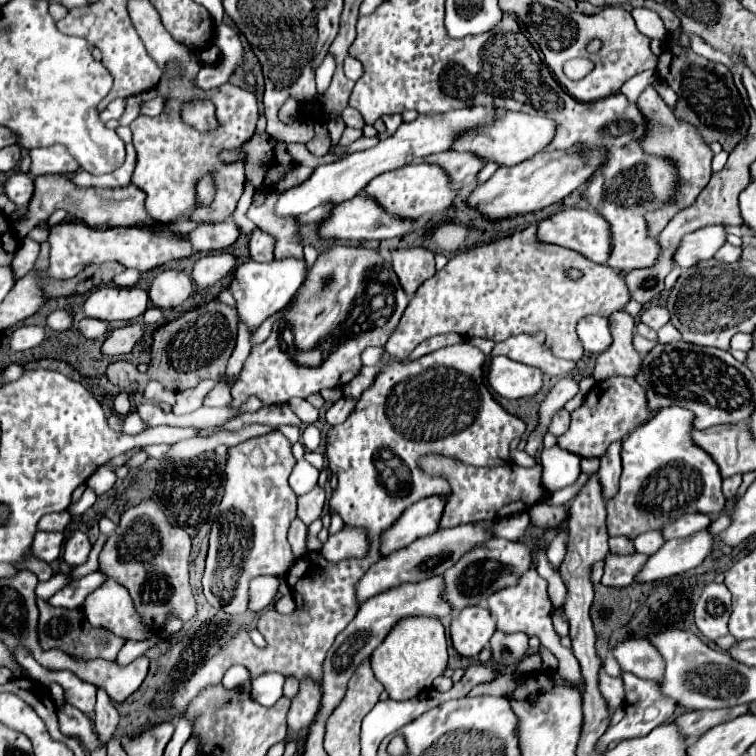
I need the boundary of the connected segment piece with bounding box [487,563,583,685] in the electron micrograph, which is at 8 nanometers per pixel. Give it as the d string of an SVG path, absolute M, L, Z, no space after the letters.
M533 563L533 569L529 569L529 573L525 573L525 577L521 577L521 581L517 581L517 585L511 585L507 589L499 589L497 593L493 593L489 597L489 611L491 615L495 617L495 623L497 623L497 631L521 631L521 633L527 633L529 637L537 635L541 645L545 649L549 649L557 661L559 661L559 667L557 667L557 675L573 685L583 685L583 677L581 677L581 669L577 665L577 659L573 657L571 649L565 649L561 645L561 637L555 633L553 629L553 623L551 623L551 611L553 611L553 605L549 601L549 595L547 595L547 581L537 573L535 569L535 563Z

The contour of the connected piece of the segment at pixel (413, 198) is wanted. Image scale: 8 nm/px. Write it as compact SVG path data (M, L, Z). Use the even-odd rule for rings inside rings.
M411 163L401 169L381 173L373 181L369 181L369 185L365 187L365 193L371 199L377 199L381 209L385 209L389 215L401 217L401 219L411 219L411 221L417 221L425 215L435 215L435 213L449 209L453 197L457 195L457 191L451 187L449 177L445 175L445 171L441 167L429 165L429 163Z

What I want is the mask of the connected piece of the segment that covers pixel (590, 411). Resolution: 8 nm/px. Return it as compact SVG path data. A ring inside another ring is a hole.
M611 377L597 383L589 391L585 403L571 413L569 431L557 439L557 445L581 457L601 457L613 441L621 441L649 417L651 413L647 409L645 389L641 389L641 385L631 377Z

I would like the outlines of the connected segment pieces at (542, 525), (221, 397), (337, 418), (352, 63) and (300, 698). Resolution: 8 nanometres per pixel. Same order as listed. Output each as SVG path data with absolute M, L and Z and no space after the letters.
M533 505L529 509L531 515L531 523L539 529L559 529L567 523L567 509L565 507L553 507L553 505Z
M222 380L219 384L208 393L204 399L204 404L209 407L227 406L232 400L230 389L226 380Z
M341 397L341 399L337 399L337 401L327 409L327 413L325 413L327 423L339 425L341 421L345 421L345 419L353 413L355 405L357 405L357 399L351 399L351 397Z
M347 57L343 69L345 69L345 75L353 81L357 81L359 77L361 77L361 73L363 73L363 69L361 69L361 61L357 61L355 57Z
M305 677L305 681L299 683L299 693L291 701L287 725L295 733L301 729L307 729L317 717L319 705L321 705L321 691L317 687L317 681L313 681L311 677Z

